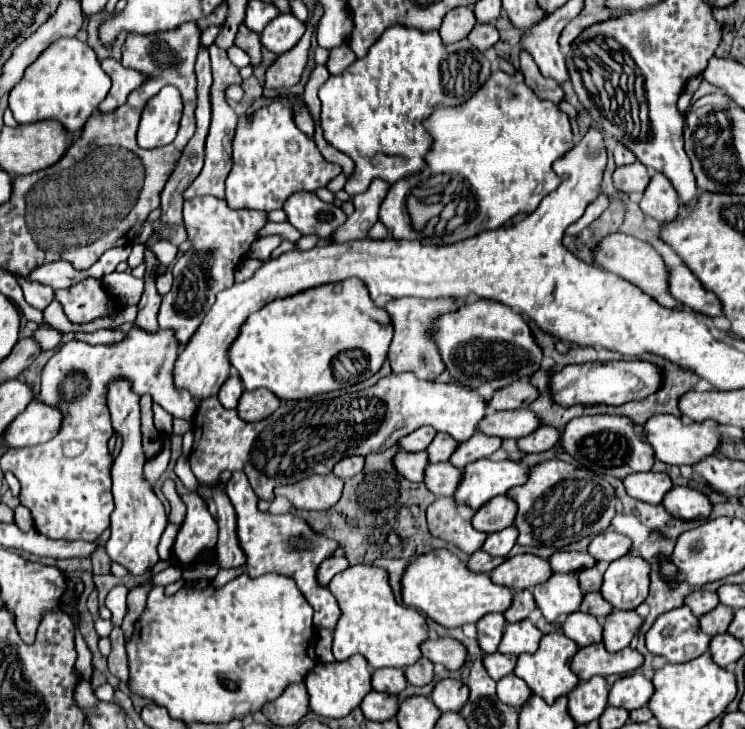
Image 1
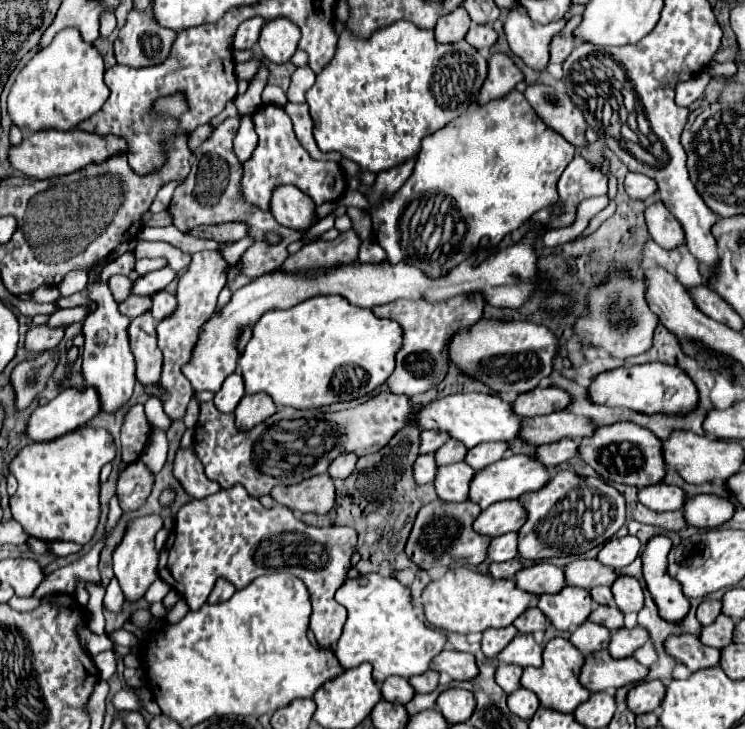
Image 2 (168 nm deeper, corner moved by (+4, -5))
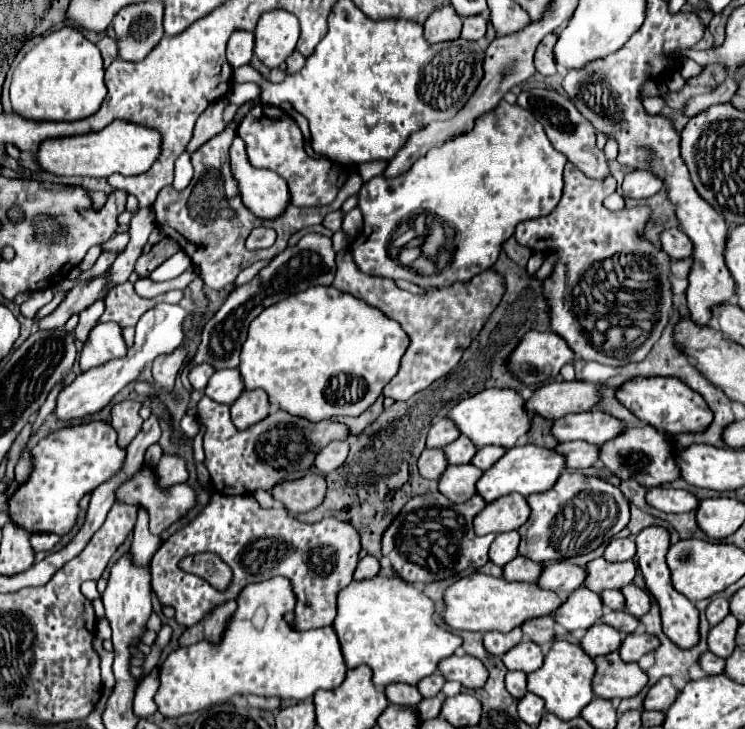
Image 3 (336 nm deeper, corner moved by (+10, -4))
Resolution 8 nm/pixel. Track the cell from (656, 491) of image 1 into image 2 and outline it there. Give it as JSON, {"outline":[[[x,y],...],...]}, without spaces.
{"outline":[[[669,484],[645,486],[639,490],[639,502],[655,512],[681,510],[685,506],[685,492],[679,486]]]}

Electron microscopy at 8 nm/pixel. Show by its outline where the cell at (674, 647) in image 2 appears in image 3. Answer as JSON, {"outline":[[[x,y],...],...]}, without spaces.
{"outline":[[[705,651],[705,653],[699,657],[699,665],[701,665],[701,669],[703,669],[707,675],[717,675],[717,673],[723,673],[725,659],[713,655],[711,651]]]}

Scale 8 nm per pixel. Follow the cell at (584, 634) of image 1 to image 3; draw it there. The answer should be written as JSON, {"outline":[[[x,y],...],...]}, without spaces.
{"outline":[[[597,623],[589,627],[585,637],[581,639],[583,651],[589,653],[591,657],[617,651],[619,645],[621,645],[621,635],[611,625],[605,625],[605,623]]]}

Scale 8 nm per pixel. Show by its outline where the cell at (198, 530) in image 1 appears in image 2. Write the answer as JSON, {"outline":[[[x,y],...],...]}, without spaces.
{"outline":[[[239,484],[229,490],[219,490],[213,496],[207,496],[203,500],[193,500],[185,504],[179,514],[175,528],[171,530],[159,558],[159,578],[167,582],[177,594],[187,602],[189,610],[199,610],[207,596],[211,594],[217,578],[225,578],[231,582],[237,590],[251,584],[255,578],[263,574],[275,574],[275,572],[289,572],[305,582],[311,594],[311,630],[315,634],[315,640],[319,646],[333,646],[343,630],[345,624],[345,608],[335,602],[335,592],[341,588],[341,584],[347,580],[347,572],[351,570],[351,556],[357,548],[357,532],[347,526],[327,526],[317,528],[309,526],[293,516],[293,512],[285,506],[273,506],[265,508],[259,498],[249,496],[247,490]]]}

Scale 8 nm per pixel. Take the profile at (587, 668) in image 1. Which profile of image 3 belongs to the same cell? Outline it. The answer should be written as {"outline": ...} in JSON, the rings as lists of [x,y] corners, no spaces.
{"outline":[[[609,653],[609,655],[601,655],[595,657],[595,675],[593,675],[593,693],[597,697],[603,699],[625,699],[625,697],[633,697],[637,695],[645,685],[647,685],[647,675],[645,671],[641,671],[641,667],[637,663],[625,663],[621,661],[619,653]]]}

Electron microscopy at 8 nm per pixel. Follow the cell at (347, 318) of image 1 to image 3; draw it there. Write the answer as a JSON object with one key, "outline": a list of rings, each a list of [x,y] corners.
{"outline":[[[315,285],[267,307],[251,321],[247,341],[241,351],[239,371],[247,391],[263,389],[269,395],[269,403],[279,405],[283,411],[309,421],[321,421],[333,415],[363,413],[397,375],[399,359],[407,347],[409,337],[397,321],[349,293],[337,291],[335,287]]]}

